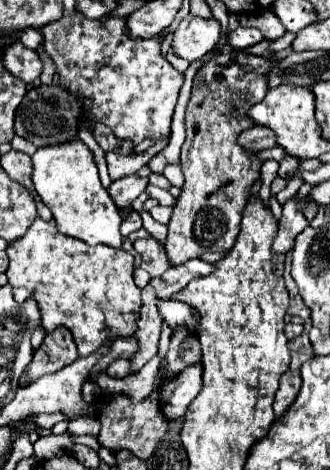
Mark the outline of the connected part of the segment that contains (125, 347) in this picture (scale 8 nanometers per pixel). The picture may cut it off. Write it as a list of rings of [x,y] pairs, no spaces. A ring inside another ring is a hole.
[[[126,336],[126,338],[114,340],[114,344],[112,344],[108,356],[104,356],[104,360],[100,360],[100,362],[96,364],[96,368],[92,368],[92,376],[90,376],[90,378],[94,378],[96,372],[106,370],[106,366],[108,366],[112,360],[116,360],[116,358],[130,358],[130,356],[134,356],[138,350],[140,350],[140,342],[138,342],[136,336]]]

